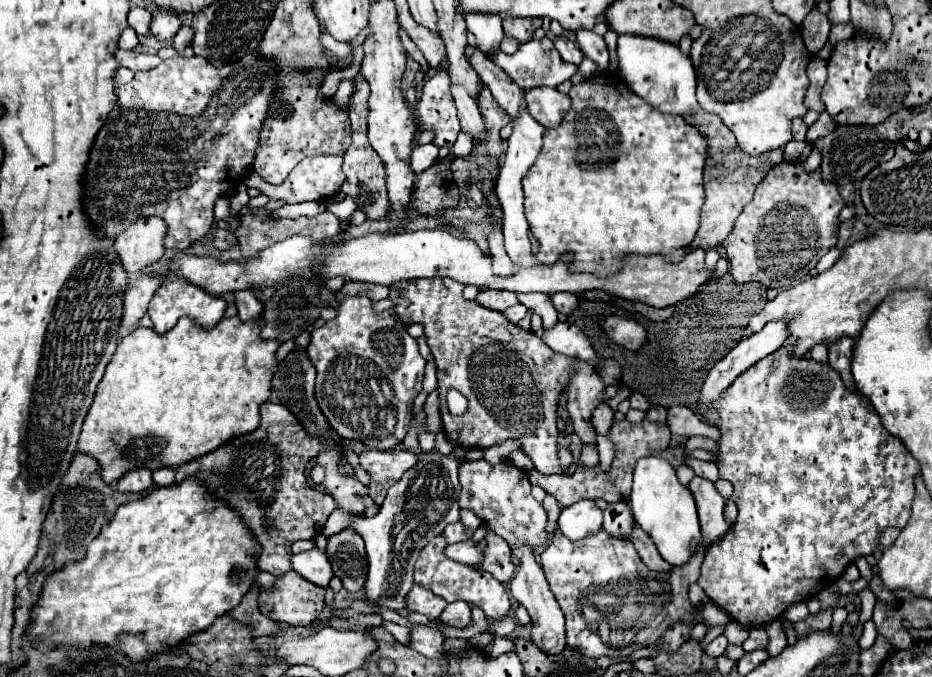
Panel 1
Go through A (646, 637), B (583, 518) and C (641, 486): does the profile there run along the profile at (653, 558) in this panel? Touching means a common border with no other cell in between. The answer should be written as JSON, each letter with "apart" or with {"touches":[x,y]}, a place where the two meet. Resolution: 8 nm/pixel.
{"A":{"touches":[643,561]},"B":"apart","C":{"touches":[653,544]}}

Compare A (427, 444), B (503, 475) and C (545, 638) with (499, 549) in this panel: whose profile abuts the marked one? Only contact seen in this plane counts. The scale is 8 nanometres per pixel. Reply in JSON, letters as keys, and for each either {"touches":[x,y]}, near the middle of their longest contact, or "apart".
{"A":"apart","B":{"touches":[498,534]},"C":{"touches":[513,573]}}

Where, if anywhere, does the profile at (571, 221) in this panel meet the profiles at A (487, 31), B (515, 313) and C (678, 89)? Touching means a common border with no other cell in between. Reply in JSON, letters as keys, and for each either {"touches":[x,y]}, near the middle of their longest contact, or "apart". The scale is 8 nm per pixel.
{"A":"apart","B":"apart","C":{"touches":[644,100]}}

